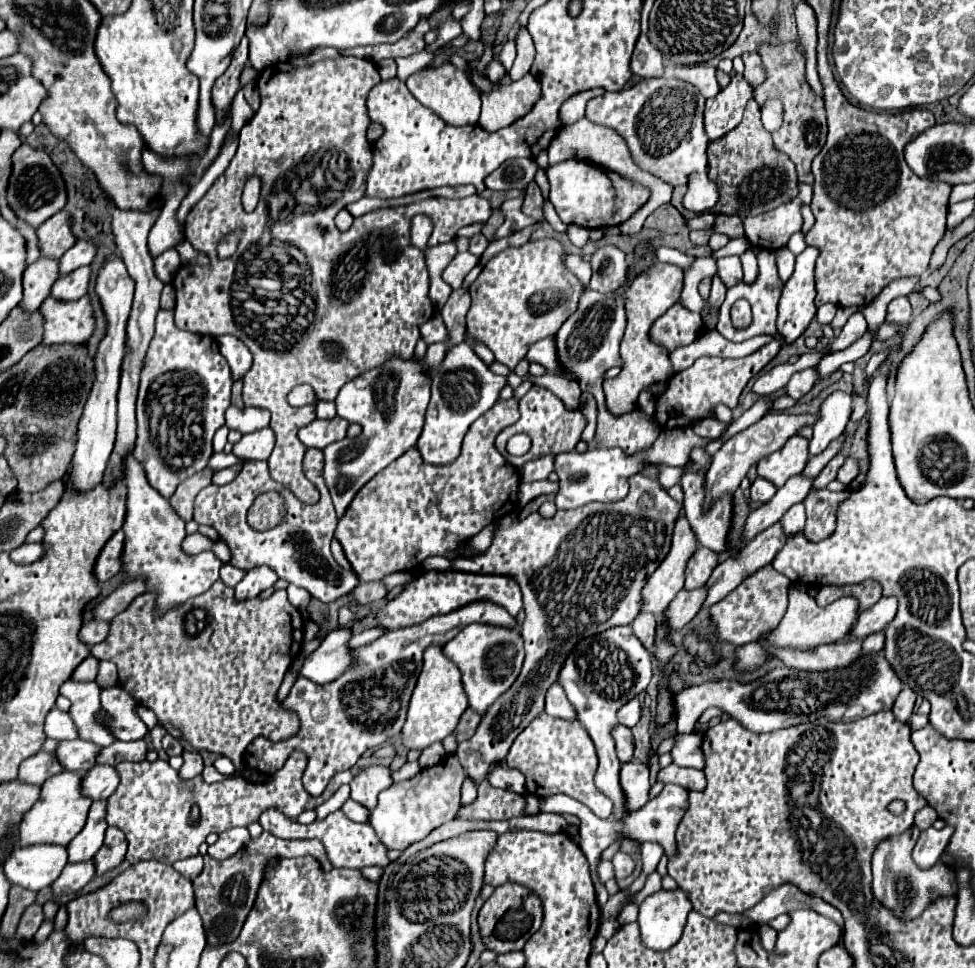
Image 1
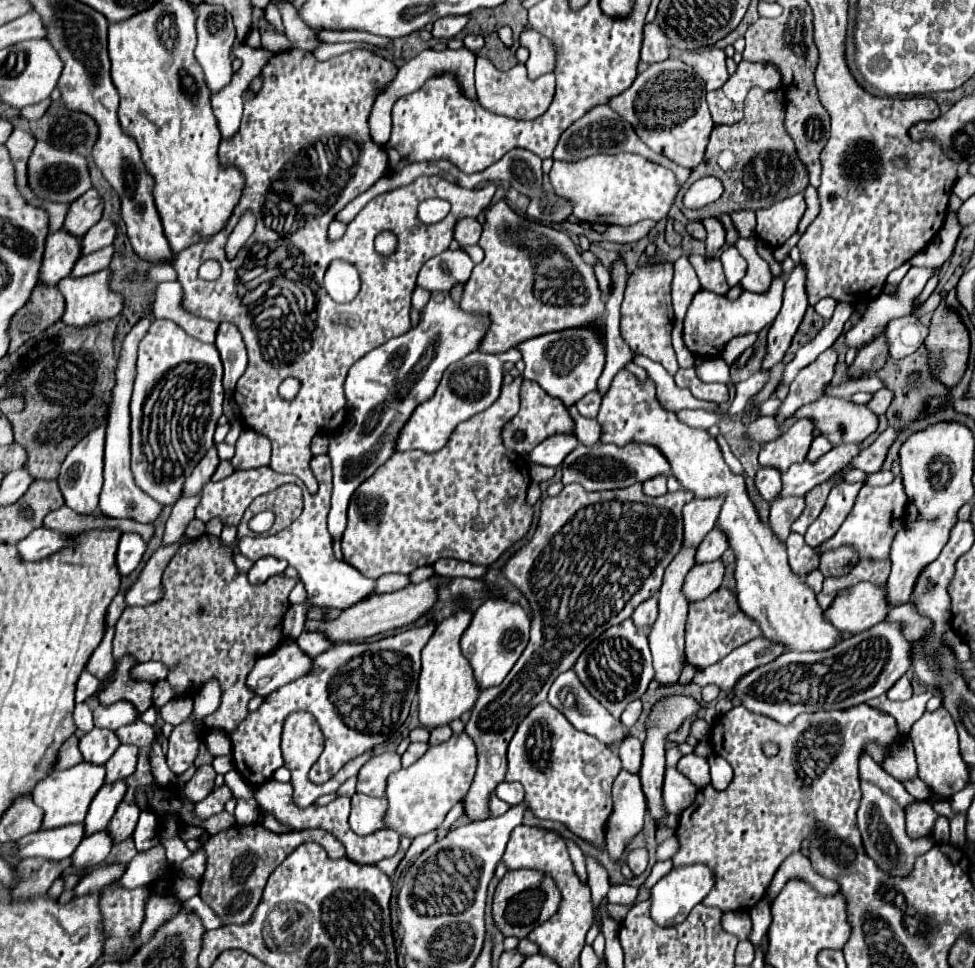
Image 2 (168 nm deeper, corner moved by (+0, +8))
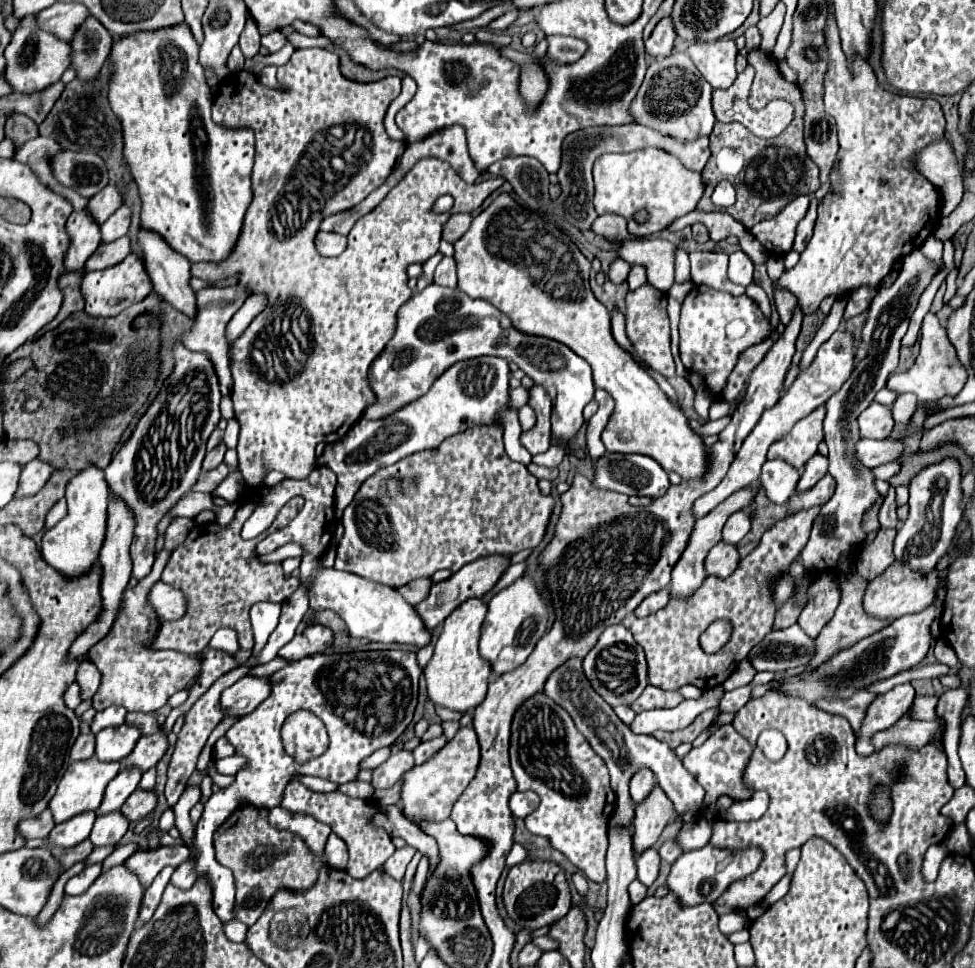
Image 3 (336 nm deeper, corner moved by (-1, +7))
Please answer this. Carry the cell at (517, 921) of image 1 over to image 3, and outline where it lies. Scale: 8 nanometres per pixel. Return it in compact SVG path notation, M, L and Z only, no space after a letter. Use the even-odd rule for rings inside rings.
M523 861L511 867L507 875L505 889L503 889L503 903L505 903L507 915L517 925L521 925L523 929L539 929L567 915L567 911L571 909L571 891L569 891L565 873L557 863Z

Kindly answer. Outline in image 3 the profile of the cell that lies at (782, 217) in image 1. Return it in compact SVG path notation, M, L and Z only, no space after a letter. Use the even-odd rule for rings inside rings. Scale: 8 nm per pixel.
M799 195L793 199L775 219L765 219L759 221L753 229L751 235L769 251L777 255L785 255L795 239L795 227L797 223L805 217L809 207L809 195Z

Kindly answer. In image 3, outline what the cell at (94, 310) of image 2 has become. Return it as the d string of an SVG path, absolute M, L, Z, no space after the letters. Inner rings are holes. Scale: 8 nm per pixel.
M135 253L127 255L119 265L113 265L109 269L101 269L101 271L89 271L81 279L81 295L85 299L85 313L91 317L119 315L129 305L143 301L151 293L151 289L153 289L153 285L147 277L145 265L143 265L141 257Z

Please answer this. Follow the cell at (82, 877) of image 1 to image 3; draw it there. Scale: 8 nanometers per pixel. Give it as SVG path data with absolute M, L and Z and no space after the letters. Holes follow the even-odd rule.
M121 811L107 813L107 815L95 819L95 825L93 825L93 831L89 835L89 841L93 843L93 847L117 845L121 841L121 837L125 835L127 827L129 827L129 821L121 815Z

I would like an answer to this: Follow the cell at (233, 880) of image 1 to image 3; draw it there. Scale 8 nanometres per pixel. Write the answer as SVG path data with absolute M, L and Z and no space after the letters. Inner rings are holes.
M245 805L235 809L231 817L215 831L215 851L217 851L217 861L233 871L235 891L237 891L233 913L235 913L235 919L239 919L245 925L253 925L259 919L259 915L265 911L275 891L283 887L287 889L309 887L311 883L315 883L315 875L319 873L319 859L311 859L311 855L307 855L307 847L303 839L297 837L295 833L273 829L267 821L267 809L259 809L255 805Z

